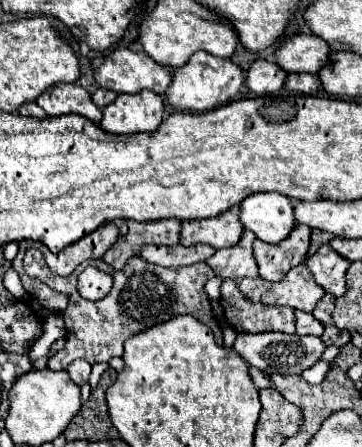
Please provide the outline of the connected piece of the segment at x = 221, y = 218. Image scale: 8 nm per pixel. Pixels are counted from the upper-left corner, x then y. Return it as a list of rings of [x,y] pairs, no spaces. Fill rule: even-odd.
[[[234,205],[232,209],[210,219],[182,221],[180,243],[186,247],[196,243],[206,243],[214,249],[236,245],[244,231],[244,227],[238,221],[238,213],[240,213],[240,207]]]

